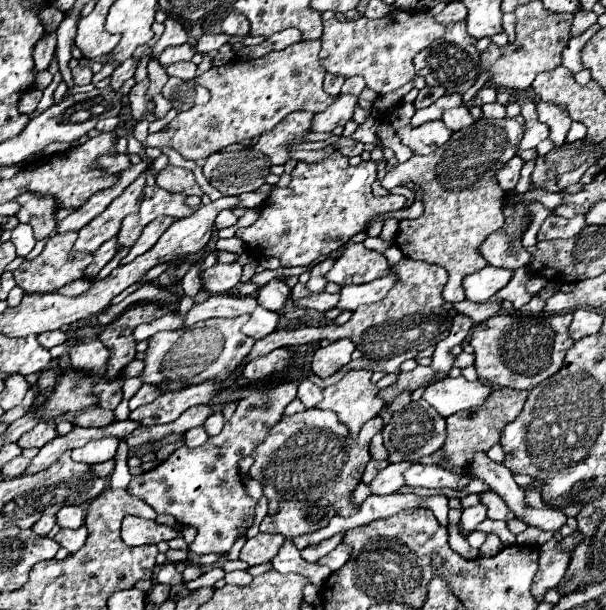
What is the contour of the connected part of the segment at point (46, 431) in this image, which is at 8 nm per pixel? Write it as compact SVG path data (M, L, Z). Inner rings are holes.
M38 422L30 432L26 432L20 440L18 446L20 448L42 448L46 442L54 440L58 436L56 432L56 422Z

